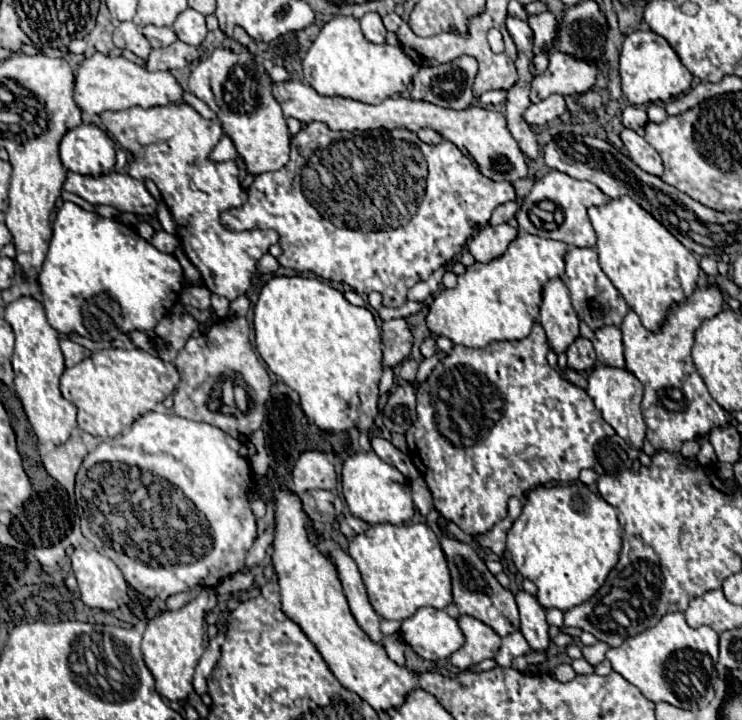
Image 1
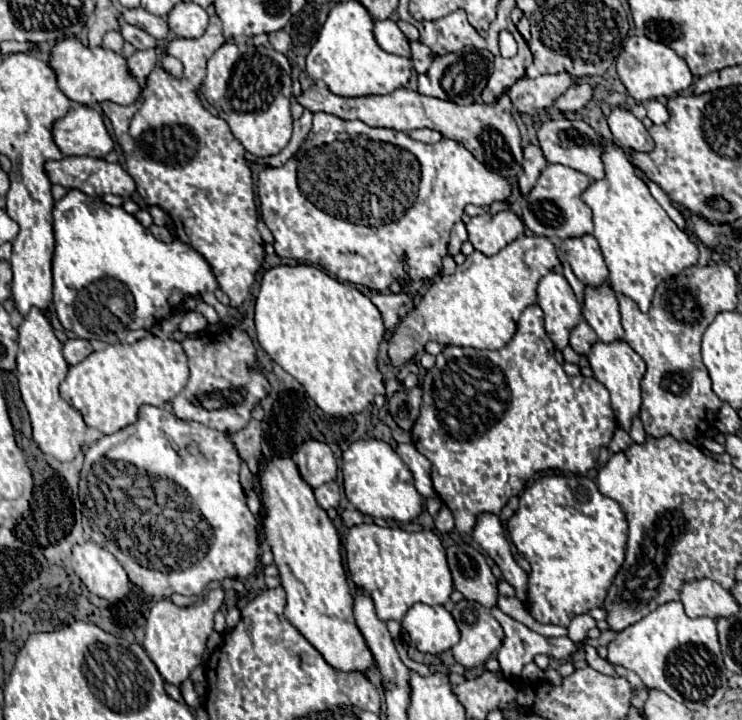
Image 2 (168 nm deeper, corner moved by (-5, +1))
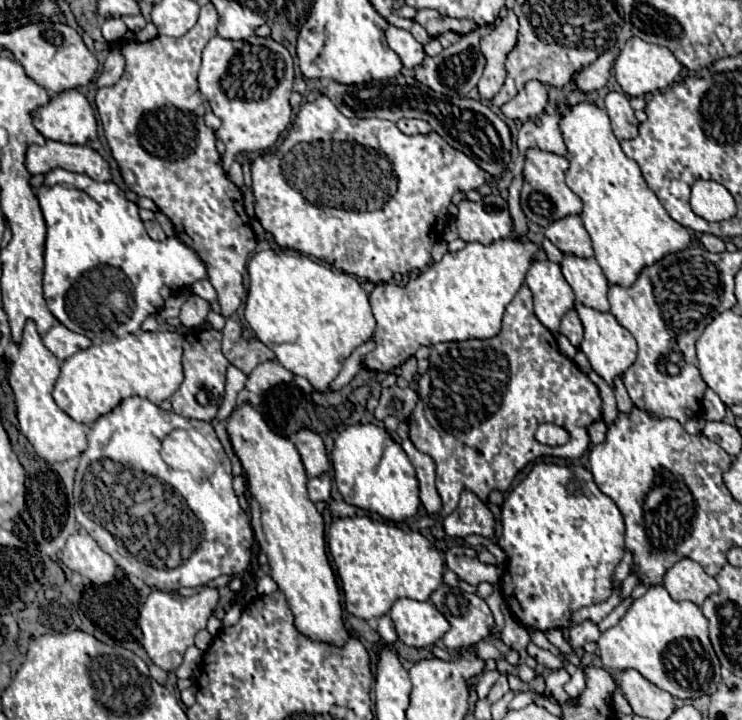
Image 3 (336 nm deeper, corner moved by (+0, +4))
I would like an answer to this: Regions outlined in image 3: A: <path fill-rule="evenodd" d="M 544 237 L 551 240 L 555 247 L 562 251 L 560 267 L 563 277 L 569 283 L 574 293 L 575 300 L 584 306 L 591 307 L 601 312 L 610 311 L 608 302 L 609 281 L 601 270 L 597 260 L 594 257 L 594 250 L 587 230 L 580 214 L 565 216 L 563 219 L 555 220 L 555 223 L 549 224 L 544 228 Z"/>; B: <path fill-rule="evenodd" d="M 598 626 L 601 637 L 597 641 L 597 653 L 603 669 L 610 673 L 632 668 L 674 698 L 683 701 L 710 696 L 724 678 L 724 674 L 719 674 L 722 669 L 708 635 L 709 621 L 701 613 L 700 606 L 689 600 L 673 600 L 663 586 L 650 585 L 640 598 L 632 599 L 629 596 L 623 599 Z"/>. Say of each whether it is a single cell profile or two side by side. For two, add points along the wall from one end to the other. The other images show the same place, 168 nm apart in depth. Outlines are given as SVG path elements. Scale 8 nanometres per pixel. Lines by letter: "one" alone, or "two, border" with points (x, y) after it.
A: two, border (562, 253), (573, 253), (581, 257), (593, 256)
B: two, border (634, 599), (619, 621), (601, 633)

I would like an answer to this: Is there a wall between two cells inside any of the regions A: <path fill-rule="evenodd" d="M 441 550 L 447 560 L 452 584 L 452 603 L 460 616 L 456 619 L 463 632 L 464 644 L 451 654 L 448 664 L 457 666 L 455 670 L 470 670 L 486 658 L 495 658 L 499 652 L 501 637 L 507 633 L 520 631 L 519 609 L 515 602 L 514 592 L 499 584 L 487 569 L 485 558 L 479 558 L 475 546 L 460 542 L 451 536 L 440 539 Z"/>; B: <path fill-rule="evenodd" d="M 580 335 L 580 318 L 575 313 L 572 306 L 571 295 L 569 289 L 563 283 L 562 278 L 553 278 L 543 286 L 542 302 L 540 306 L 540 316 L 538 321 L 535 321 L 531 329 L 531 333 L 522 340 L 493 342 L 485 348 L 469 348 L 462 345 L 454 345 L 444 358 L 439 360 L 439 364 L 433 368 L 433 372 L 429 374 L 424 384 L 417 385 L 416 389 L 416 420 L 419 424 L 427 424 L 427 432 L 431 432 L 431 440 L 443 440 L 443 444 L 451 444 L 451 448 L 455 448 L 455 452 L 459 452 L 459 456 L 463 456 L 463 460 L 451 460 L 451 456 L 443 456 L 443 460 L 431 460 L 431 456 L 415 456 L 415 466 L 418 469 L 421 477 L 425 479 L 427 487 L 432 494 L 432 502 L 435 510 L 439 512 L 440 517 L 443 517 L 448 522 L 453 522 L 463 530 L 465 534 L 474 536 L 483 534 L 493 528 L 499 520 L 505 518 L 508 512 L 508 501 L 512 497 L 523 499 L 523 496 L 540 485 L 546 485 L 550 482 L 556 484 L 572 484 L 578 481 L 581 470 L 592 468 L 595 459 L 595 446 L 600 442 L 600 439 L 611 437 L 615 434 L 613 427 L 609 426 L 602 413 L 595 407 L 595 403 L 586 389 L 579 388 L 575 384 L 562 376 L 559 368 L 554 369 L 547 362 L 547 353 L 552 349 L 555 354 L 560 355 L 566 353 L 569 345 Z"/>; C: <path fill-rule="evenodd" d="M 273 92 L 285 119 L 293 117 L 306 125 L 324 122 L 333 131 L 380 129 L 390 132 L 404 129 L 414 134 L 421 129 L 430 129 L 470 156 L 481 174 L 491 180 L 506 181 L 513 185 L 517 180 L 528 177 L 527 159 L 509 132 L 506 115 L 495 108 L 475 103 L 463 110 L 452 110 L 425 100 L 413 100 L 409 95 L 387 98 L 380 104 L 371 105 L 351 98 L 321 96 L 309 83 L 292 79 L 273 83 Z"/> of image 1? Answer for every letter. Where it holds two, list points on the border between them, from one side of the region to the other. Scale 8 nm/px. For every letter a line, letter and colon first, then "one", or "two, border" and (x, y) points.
A: two, border (460, 615), (473, 615), (489, 625), (500, 637)
B: two, border (538, 321), (545, 332), (550, 348)
C: one

